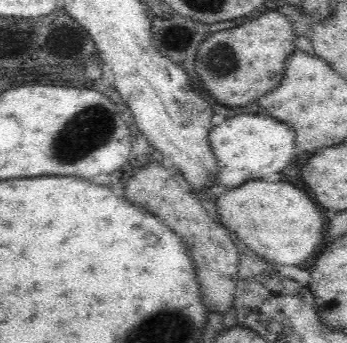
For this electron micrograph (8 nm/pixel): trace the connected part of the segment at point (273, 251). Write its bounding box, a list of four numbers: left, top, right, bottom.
[214,179,323,267]

